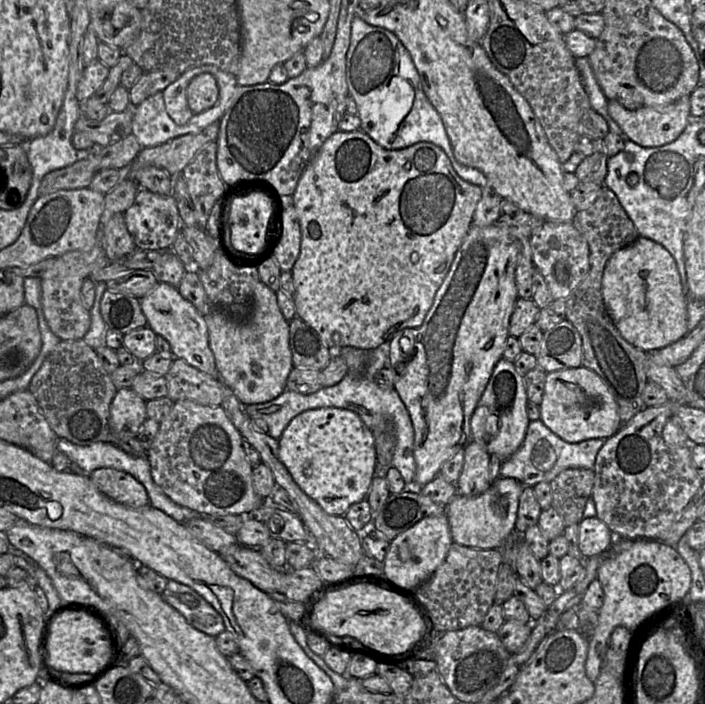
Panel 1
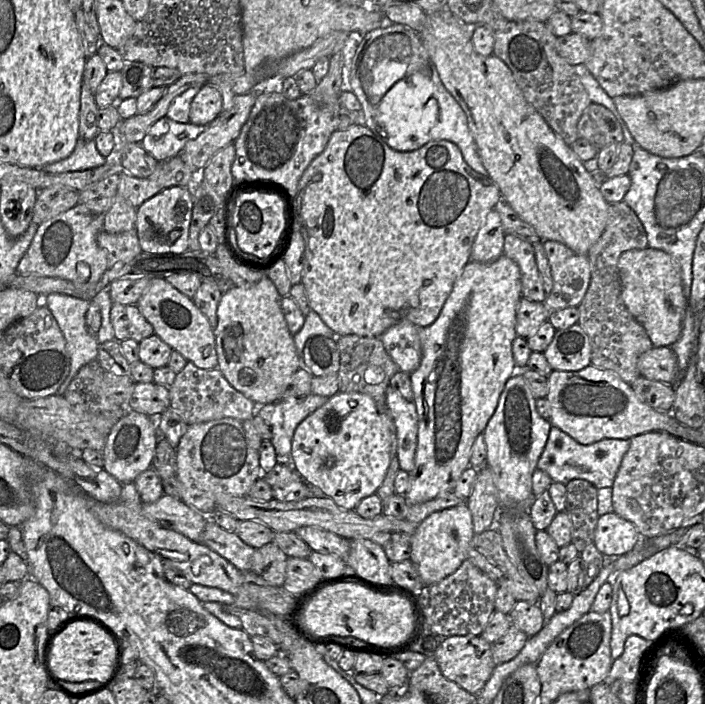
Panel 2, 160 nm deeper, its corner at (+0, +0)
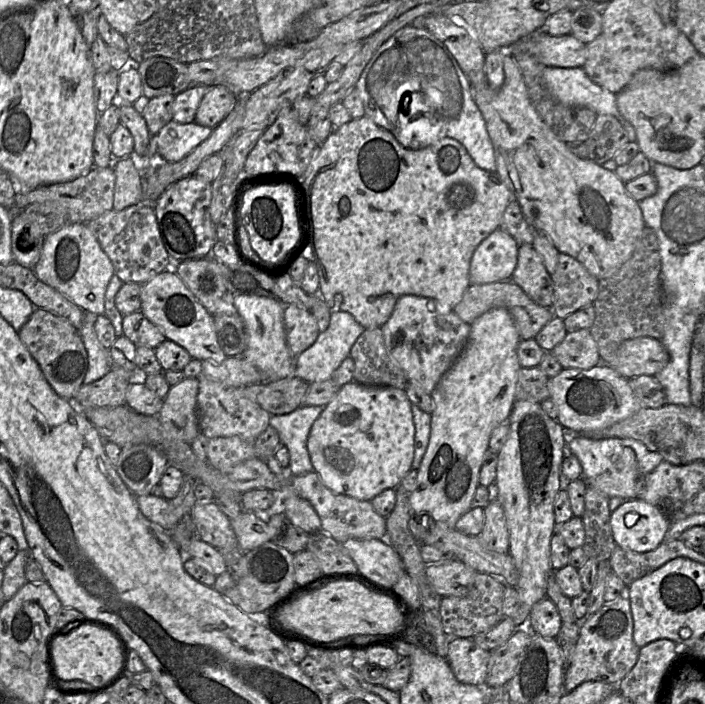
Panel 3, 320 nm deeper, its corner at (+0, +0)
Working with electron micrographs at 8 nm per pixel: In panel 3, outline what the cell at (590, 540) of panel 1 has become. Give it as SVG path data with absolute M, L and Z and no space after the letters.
M638 498L626 500L610 515L616 546L638 553L659 547L670 525L661 508Z

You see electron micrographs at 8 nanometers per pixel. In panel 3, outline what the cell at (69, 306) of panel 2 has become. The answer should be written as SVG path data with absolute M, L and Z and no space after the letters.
M87 312L81 327L78 329L88 356L88 369L84 377L84 384L102 378L114 367L108 349L100 343L94 331L97 316Z

